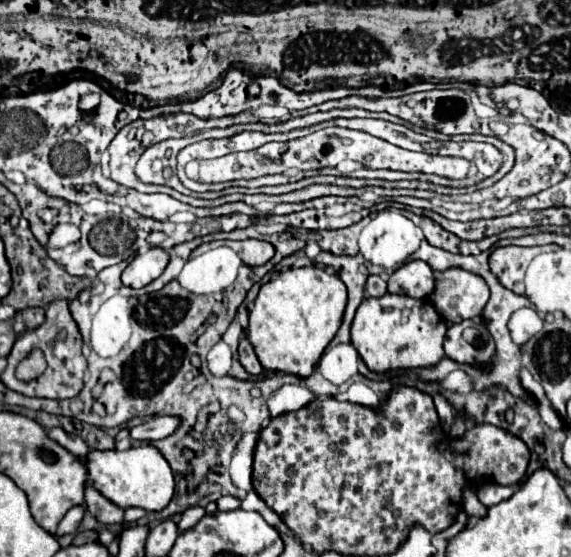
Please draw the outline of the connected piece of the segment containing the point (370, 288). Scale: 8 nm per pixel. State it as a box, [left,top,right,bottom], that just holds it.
[366,275,386,297]

